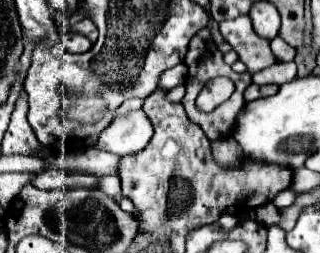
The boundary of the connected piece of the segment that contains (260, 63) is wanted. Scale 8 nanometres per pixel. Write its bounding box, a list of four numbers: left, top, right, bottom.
[219,16,277,74]

